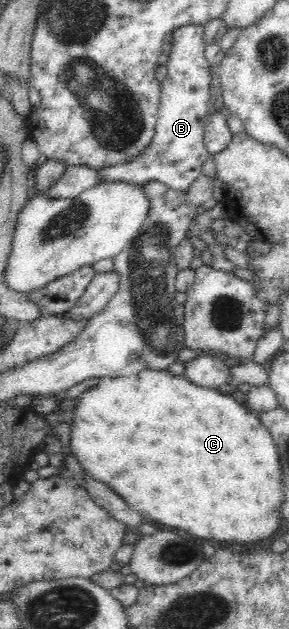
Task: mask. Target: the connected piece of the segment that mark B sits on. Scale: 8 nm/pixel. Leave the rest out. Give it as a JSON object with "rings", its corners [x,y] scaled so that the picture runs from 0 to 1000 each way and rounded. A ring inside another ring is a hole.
{"rings":[[[657,37],[588,52],[581,67],[595,76],[571,100],[574,122],[554,130],[557,159],[533,218],[519,231],[457,256],[343,267],[353,289],[498,293],[536,286],[609,304],[644,305],[696,278],[696,266],[723,251],[702,215],[730,132],[730,108],[709,92],[706,41]]]}

